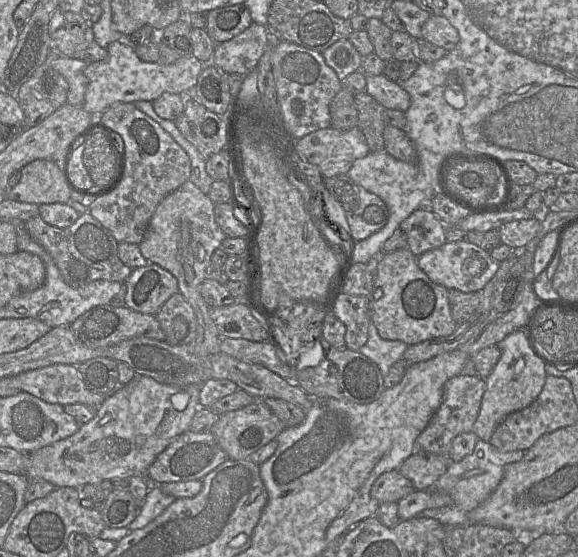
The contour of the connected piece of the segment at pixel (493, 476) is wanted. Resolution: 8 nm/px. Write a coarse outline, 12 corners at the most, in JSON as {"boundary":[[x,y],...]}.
{"boundary":[[479,438],[432,488],[452,504],[417,517],[445,527],[468,523],[469,512],[499,485],[524,450],[501,451]]}

